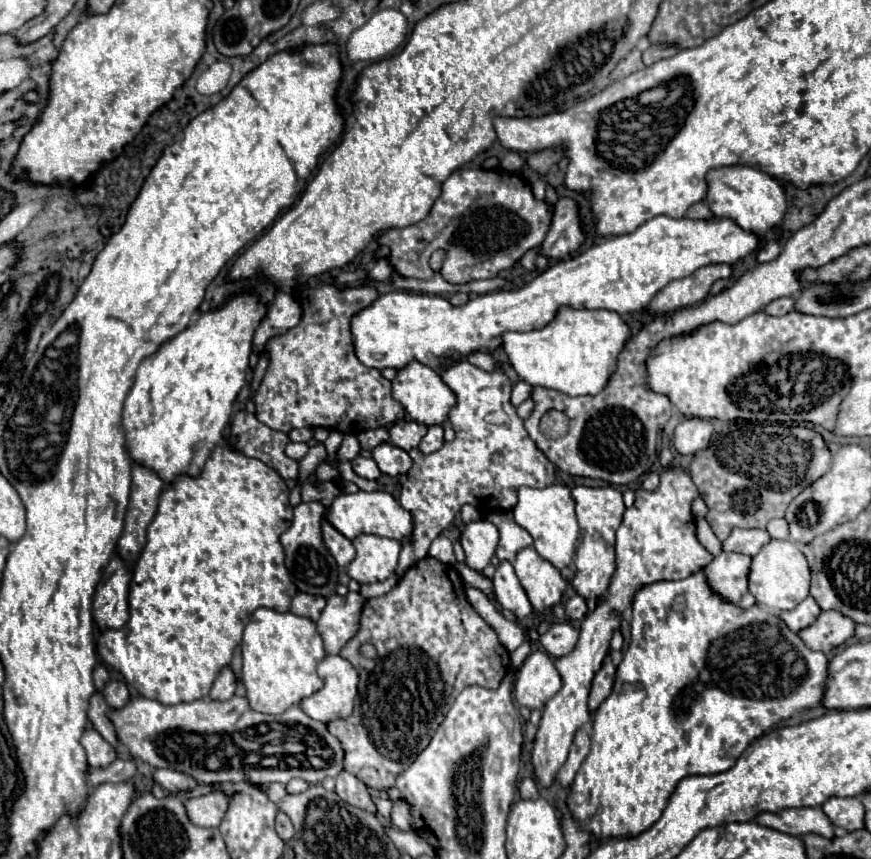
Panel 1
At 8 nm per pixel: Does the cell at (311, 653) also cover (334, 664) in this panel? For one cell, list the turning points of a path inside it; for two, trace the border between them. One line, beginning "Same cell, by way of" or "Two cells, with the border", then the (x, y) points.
Two cells, with the border (300, 706), (302, 699), (310, 697), (310, 695), (313, 695), (323, 687), (323, 681), (318, 677), (317, 668), (327, 654)

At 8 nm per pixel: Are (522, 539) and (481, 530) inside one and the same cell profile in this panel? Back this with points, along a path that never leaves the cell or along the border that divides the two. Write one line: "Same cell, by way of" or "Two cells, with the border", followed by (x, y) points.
Two cells, with the border (485, 518), (489, 522), (492, 522), (494, 525), (496, 525), (499, 531), (499, 543), (495, 552), (495, 556)

